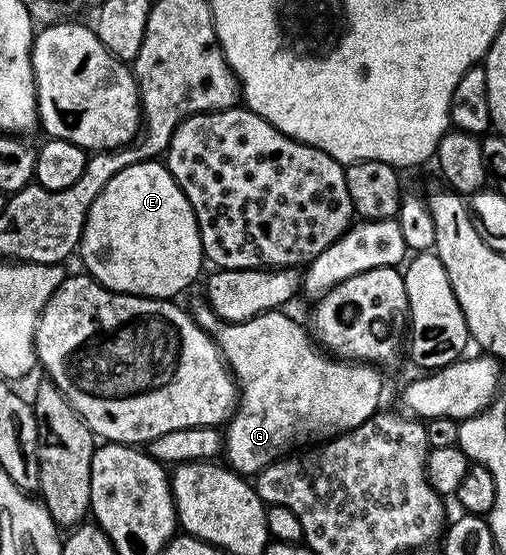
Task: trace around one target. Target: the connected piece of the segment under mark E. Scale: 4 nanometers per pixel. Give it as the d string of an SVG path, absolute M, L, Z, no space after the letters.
M158 159L139 160L133 166L125 166L121 174L113 174L113 178L105 182L101 194L97 194L93 206L89 206L77 252L78 255L83 255L86 275L92 276L98 284L103 284L114 292L124 292L126 296L150 296L153 300L175 298L205 268L193 206L189 206L189 198L185 198L181 186L177 186L166 163Z

